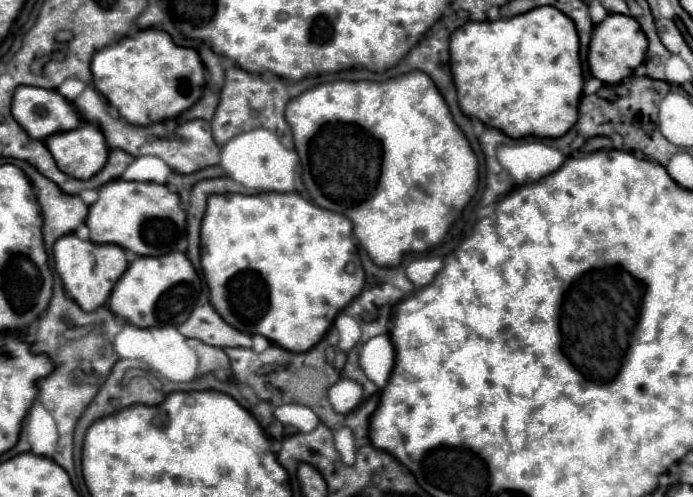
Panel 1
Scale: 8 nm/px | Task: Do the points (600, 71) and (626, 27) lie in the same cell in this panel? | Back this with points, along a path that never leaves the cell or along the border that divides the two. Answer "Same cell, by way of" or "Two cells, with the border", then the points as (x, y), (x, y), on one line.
Same cell, by way of (618, 71), (622, 53)

